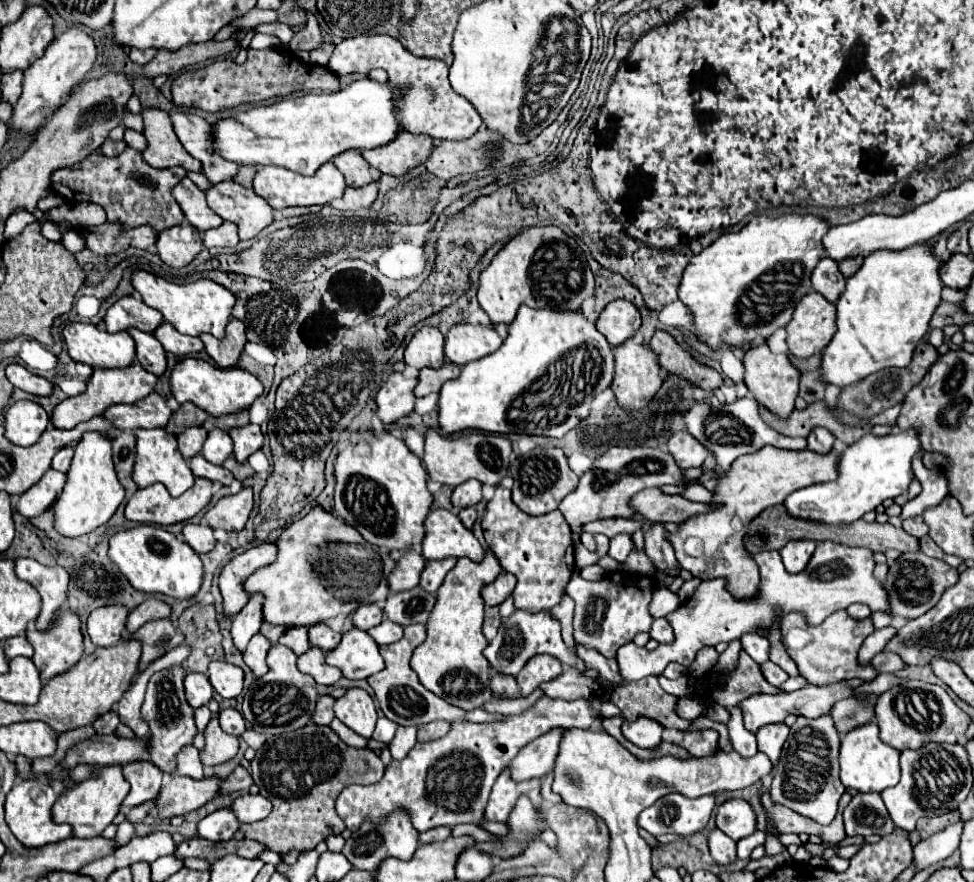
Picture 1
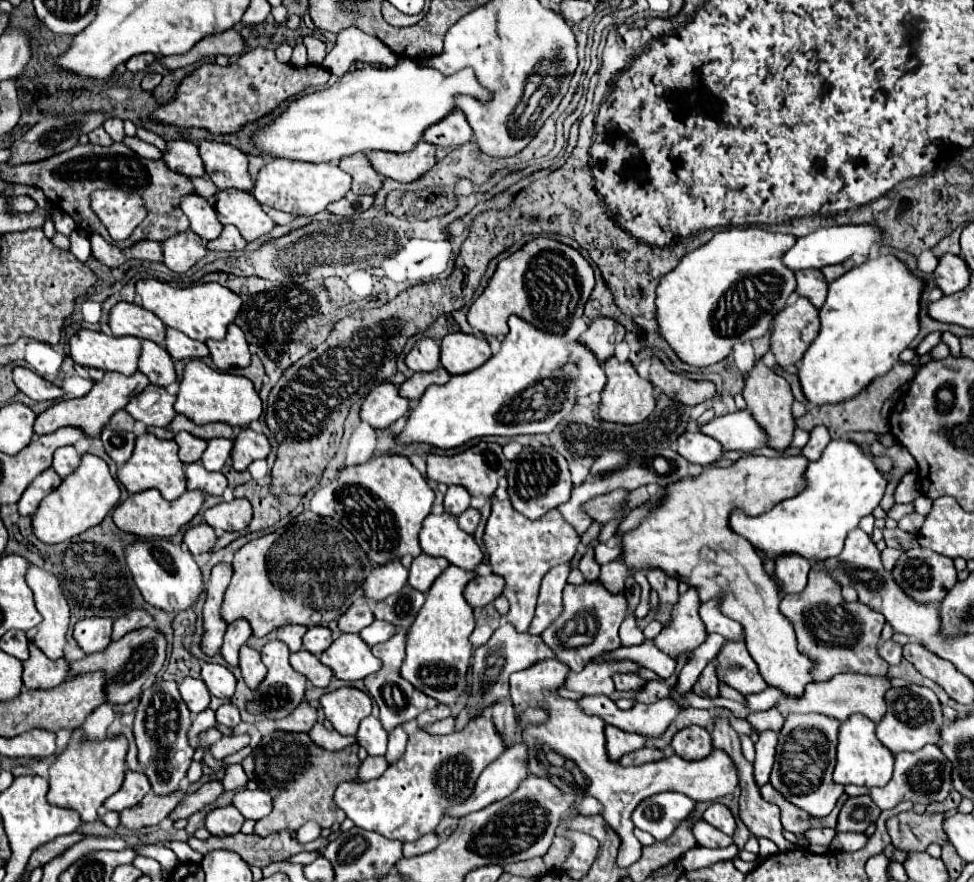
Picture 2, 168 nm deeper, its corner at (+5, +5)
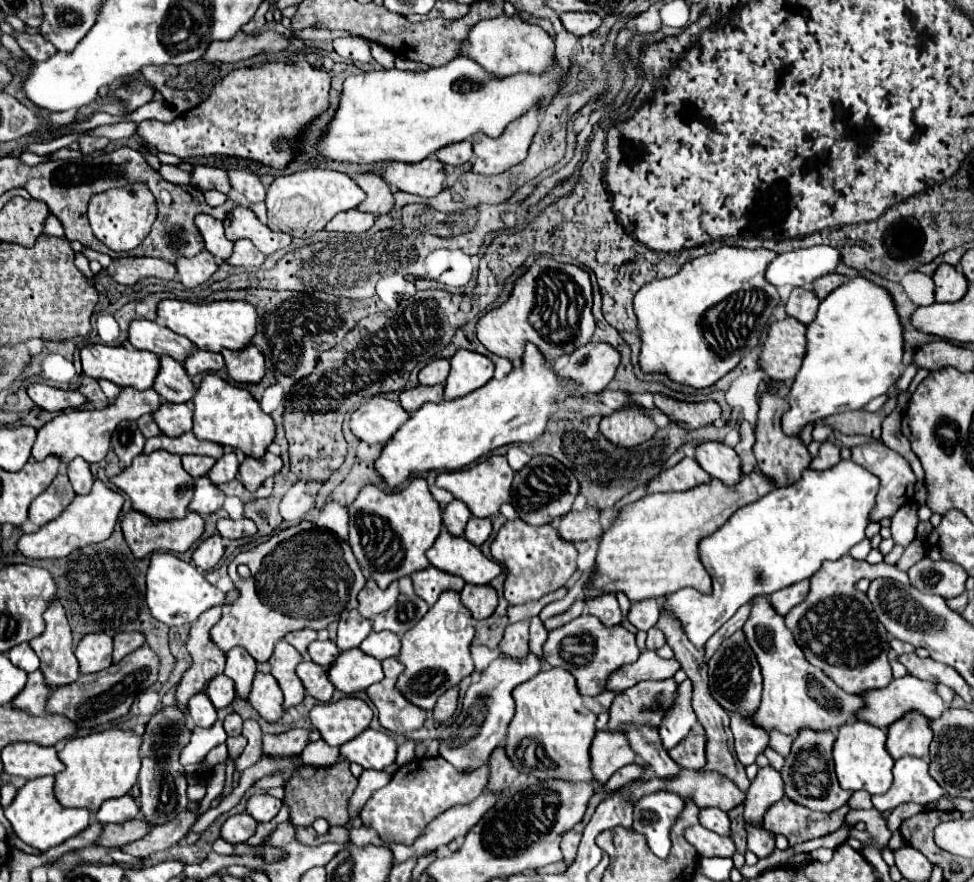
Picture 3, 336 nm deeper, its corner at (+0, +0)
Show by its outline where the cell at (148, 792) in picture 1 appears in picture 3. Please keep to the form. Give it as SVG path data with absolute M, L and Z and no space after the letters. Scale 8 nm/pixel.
M123 795L119 799L105 801L95 813L95 819L101 825L107 825L107 823L125 823L129 819L135 819L137 815L139 815L139 807L135 799L131 795Z

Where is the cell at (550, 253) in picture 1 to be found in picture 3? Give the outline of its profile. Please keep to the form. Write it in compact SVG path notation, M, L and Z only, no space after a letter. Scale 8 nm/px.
M541 255L537 263L515 283L509 301L497 309L487 311L477 323L477 337L487 351L509 361L521 361L525 343L535 343L547 361L573 353L591 341L595 319L591 315L591 281L589 275L577 267L555 261L551 255Z

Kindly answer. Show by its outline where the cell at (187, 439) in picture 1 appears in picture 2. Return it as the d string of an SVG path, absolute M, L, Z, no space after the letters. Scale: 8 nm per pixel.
M180 432L176 438L176 444L180 446L180 460L184 464L190 464L190 462L196 462L200 460L202 452L206 450L206 440L198 440L196 436L190 436L188 432Z

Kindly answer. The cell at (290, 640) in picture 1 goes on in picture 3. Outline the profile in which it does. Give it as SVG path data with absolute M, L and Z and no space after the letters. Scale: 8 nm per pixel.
M299 629L299 631L293 631L293 633L287 633L285 635L285 641L291 643L303 655L307 655L307 647L315 639L317 639L317 631L313 631L313 629Z

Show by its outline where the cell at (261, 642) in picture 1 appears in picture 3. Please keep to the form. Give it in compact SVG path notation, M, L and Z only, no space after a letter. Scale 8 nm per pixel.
M257 673L253 681L253 689L249 693L249 703L261 715L261 719L269 723L279 723L285 709L283 709L283 693L269 673Z

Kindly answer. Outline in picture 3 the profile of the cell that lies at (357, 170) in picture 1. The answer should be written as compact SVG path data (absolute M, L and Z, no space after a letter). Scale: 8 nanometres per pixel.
M365 173L359 175L355 181L367 195L367 199L359 205L363 213L373 213L375 217L379 217L393 209L393 195L389 191L389 185L381 177L373 173Z

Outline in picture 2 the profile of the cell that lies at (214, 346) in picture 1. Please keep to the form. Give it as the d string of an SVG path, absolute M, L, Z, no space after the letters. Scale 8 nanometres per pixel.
M230 324L224 340L208 340L206 346L210 348L210 356L220 370L230 370L234 366L244 368L250 364L248 342L236 324Z

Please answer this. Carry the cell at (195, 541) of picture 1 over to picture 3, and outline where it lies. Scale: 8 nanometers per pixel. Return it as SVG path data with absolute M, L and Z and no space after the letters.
M215 533L213 537L205 539L205 541L195 549L195 553L193 553L193 563L195 563L195 567L201 569L201 571L211 571L211 569L221 561L223 551L225 551L223 539L221 539L219 533Z

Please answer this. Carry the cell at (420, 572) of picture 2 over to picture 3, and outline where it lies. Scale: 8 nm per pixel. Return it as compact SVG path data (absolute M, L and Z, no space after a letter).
M427 567L423 571L415 571L411 575L413 579L413 589L415 593L427 603L427 605L435 605L439 595L443 591L461 591L465 581L461 577L455 577L455 575L449 575L449 573L443 573L435 567Z

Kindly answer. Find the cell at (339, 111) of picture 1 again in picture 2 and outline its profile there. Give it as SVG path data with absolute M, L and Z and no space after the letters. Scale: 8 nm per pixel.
M402 58L396 68L364 66L344 74L326 90L292 100L282 114L252 132L252 144L274 158L310 164L332 162L368 150L408 152L422 140L422 132L428 126L456 108L456 94L490 100L490 94L478 84L470 68L444 76L434 68L418 68L410 58Z

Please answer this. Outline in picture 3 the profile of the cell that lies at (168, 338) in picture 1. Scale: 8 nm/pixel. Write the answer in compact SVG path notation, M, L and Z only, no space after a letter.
M201 349L191 353L185 363L185 371L189 373L189 377L195 377L197 373L217 373L223 367L225 367L225 361L221 353L211 353Z

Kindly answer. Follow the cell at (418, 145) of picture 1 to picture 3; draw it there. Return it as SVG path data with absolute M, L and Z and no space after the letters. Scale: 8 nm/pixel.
M427 157L415 165L387 163L383 179L399 191L421 197L435 197L445 183L445 165L435 157Z

